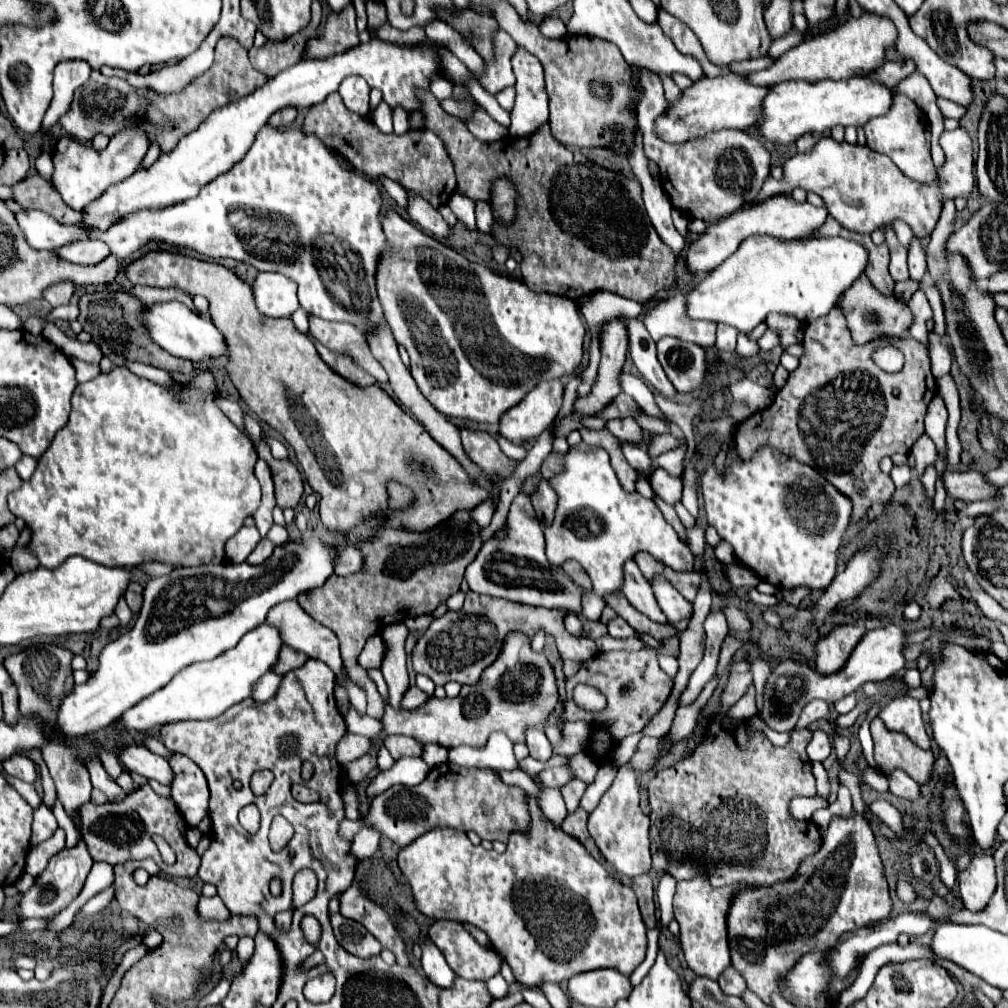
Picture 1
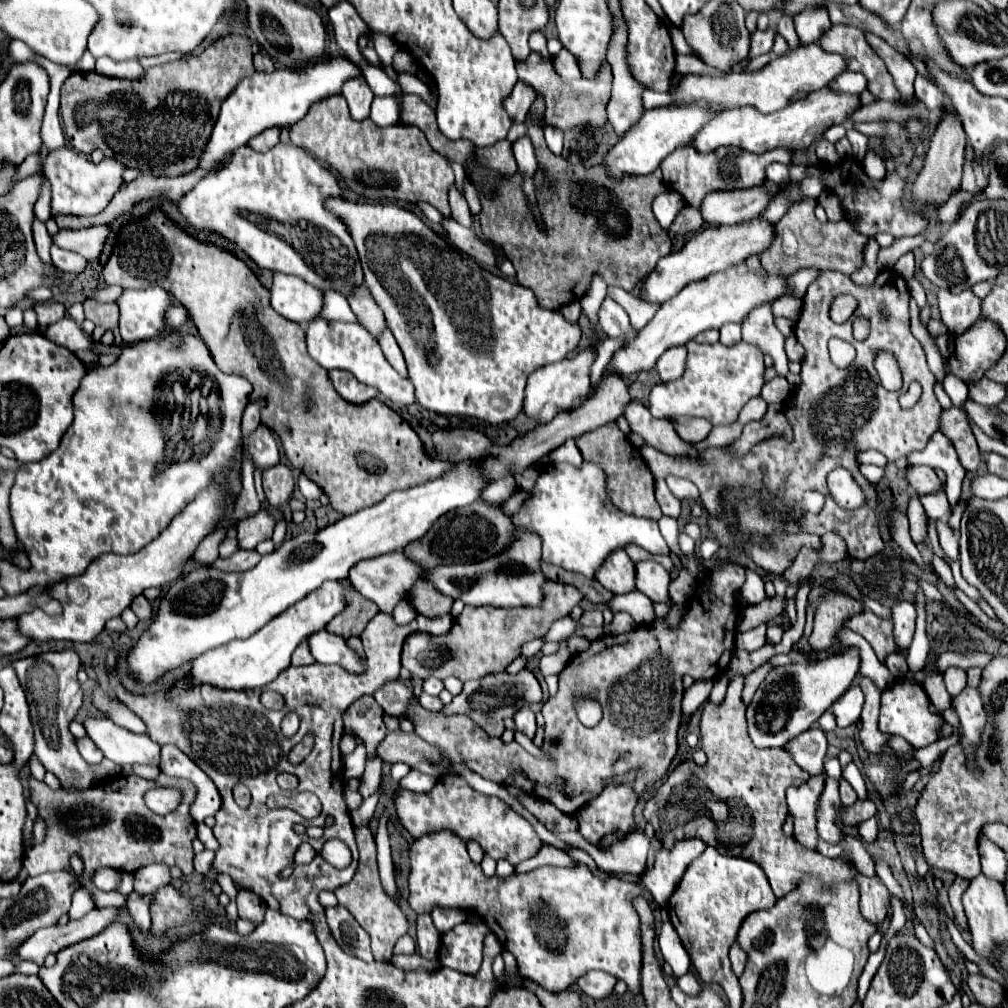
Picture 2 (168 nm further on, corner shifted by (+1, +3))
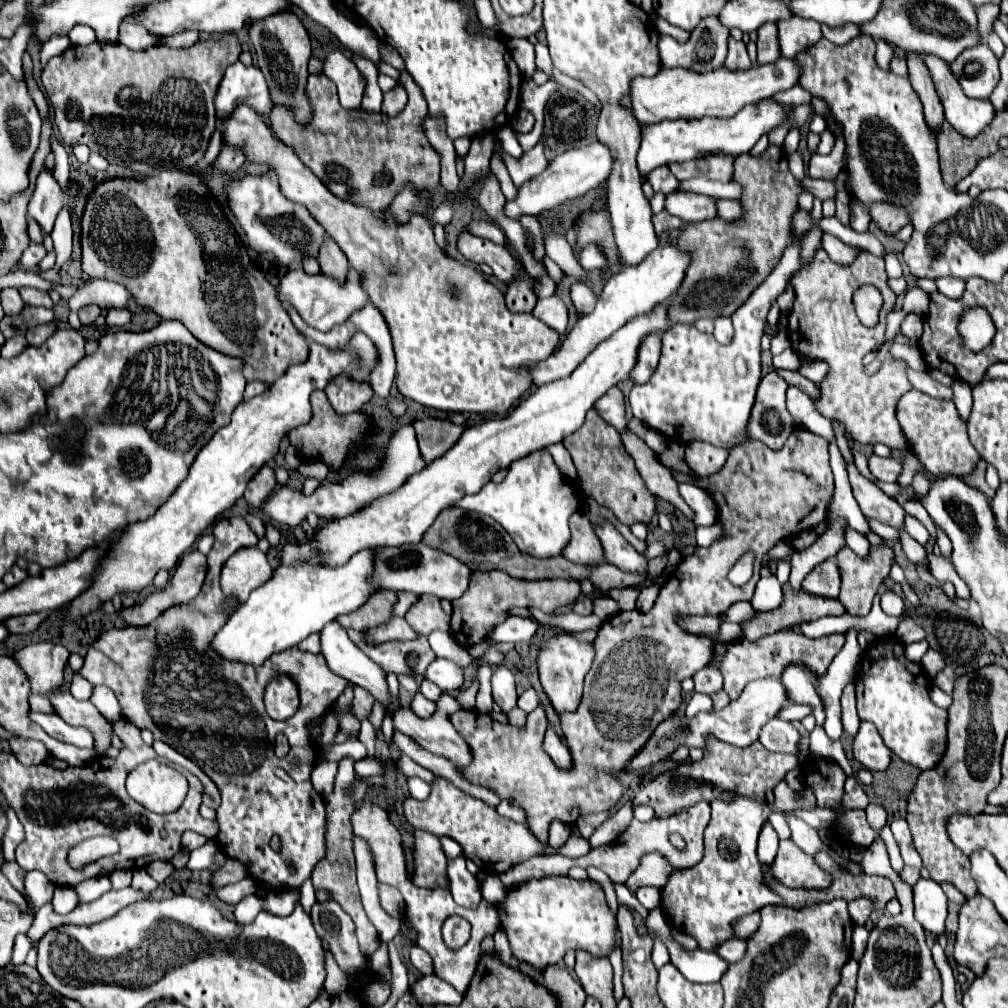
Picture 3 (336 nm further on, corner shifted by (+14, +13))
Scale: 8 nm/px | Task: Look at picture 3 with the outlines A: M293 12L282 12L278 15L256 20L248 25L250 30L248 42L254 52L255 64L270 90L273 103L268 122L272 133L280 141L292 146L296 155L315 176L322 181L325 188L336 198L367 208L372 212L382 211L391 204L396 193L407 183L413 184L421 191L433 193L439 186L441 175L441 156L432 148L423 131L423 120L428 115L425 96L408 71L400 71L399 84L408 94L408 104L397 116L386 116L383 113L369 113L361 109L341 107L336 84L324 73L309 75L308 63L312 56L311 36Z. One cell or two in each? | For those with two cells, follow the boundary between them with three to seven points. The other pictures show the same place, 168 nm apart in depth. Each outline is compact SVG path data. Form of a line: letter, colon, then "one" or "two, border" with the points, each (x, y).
A: two, border (309, 75), (304, 85), (312, 110), (308, 123), (295, 121), (285, 106), (273, 106)

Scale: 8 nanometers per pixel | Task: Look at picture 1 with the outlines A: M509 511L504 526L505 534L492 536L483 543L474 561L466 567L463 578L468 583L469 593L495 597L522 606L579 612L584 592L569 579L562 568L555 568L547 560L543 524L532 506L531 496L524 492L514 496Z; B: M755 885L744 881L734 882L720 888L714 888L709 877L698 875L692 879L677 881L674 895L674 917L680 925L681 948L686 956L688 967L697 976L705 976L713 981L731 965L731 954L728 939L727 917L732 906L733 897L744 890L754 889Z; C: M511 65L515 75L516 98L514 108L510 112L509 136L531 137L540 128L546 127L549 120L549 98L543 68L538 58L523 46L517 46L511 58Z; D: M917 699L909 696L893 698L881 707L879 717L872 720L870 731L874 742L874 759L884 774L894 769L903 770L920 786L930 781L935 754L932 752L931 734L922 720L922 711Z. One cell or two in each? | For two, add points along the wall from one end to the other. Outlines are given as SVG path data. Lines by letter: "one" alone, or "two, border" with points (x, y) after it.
A: one
B: one
C: one
D: two, border (879, 717), (890, 730), (905, 734), (921, 748), (931, 749)

